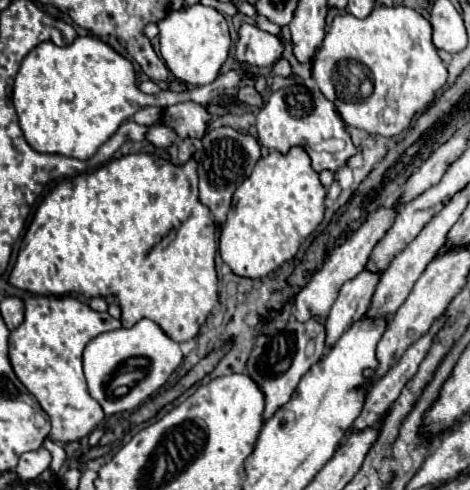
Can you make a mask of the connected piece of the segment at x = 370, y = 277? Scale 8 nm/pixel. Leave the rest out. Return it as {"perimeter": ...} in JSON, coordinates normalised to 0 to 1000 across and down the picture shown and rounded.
{"perimeter":[[[772,551],[760,567],[730,580],[721,608],[713,612],[691,657],[691,710],[709,706],[709,698],[717,698],[717,690],[726,690],[726,682],[743,673],[751,657],[772,649],[772,641],[785,629],[794,592],[806,576],[806,563],[811,559]]]}

